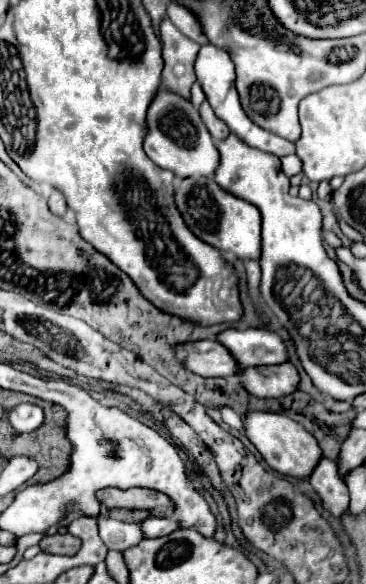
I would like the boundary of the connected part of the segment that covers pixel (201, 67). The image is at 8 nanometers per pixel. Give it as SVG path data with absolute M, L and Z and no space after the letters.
M204 45L204 47L200 47L200 53L198 53L198 59L196 59L196 67L194 67L194 69L196 69L198 83L202 85L202 89L204 89L204 93L206 93L208 103L212 105L216 117L222 119L222 121L228 125L230 133L234 133L236 137L240 137L240 139L242 139L246 145L250 145L250 147L260 149L260 151L266 151L266 153L272 153L272 155L278 155L278 157L292 153L292 143L290 143L290 141L286 141L286 139L282 139L282 137L278 137L278 135L272 135L272 131L264 131L262 127L254 125L254 123L246 117L244 109L240 107L238 93L236 93L236 87L234 87L234 77L236 77L236 75L234 75L234 63L232 63L232 59L228 57L226 51L218 49L218 47L214 47L214 45Z

